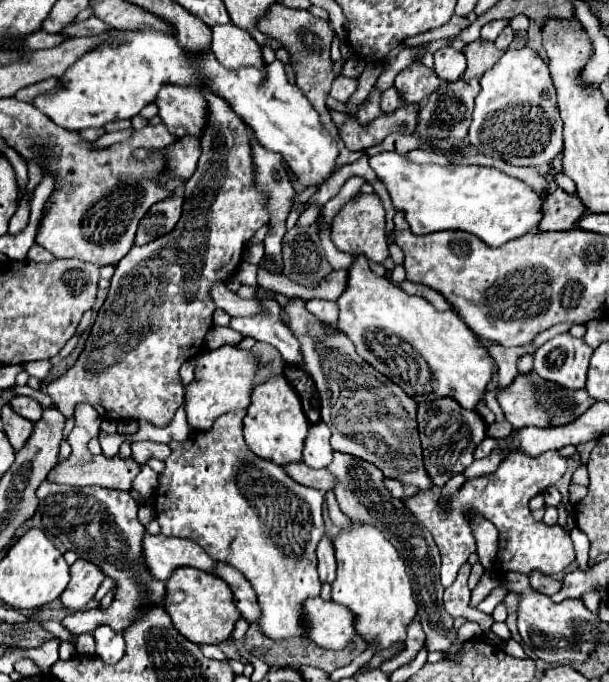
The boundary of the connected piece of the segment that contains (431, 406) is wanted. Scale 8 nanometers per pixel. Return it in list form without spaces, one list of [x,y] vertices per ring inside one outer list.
[[[434,399],[418,405],[418,431],[424,449],[424,467],[432,485],[444,487],[448,479],[468,469],[474,461],[472,453],[486,435],[486,425],[476,411],[460,407],[454,399]]]

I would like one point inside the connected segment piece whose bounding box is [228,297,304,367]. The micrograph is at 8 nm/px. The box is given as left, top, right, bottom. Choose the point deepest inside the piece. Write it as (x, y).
(268, 327)

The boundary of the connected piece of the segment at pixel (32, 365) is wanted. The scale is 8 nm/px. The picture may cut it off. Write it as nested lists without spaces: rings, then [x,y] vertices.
[[[38,360],[24,363],[24,371],[30,376],[44,380],[48,377],[52,364],[50,360]]]

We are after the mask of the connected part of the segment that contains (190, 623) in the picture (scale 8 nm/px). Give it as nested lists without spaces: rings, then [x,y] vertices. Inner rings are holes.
[[[182,567],[166,581],[164,609],[172,617],[174,627],[190,641],[198,645],[218,645],[232,637],[234,625],[240,619],[240,611],[234,605],[234,593],[228,583],[206,571]]]

